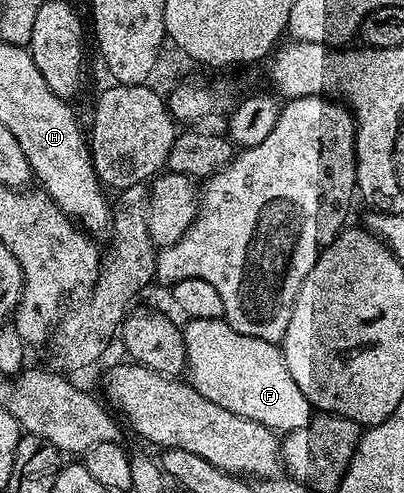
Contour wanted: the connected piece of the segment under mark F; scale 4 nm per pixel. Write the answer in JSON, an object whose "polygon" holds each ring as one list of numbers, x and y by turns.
{"polygon":[[224,319,189,320,186,325,183,331,187,380,203,398,281,434,306,427,311,418,309,399,299,390,295,378,291,378,291,370,287,370,277,344,239,334]]}

